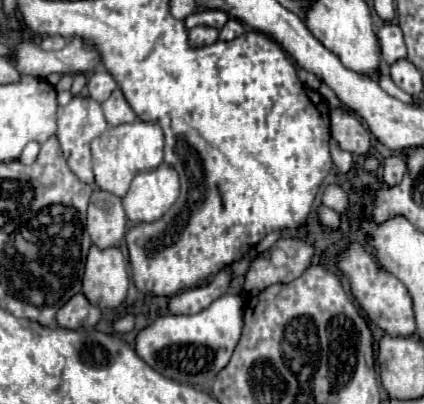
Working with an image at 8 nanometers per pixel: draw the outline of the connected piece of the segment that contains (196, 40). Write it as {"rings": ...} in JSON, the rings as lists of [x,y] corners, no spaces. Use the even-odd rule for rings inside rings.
{"rings":[[[198,25],[194,29],[190,29],[190,45],[192,47],[200,47],[200,45],[210,45],[212,41],[218,39],[218,29],[216,27],[206,27],[206,25]]]}

